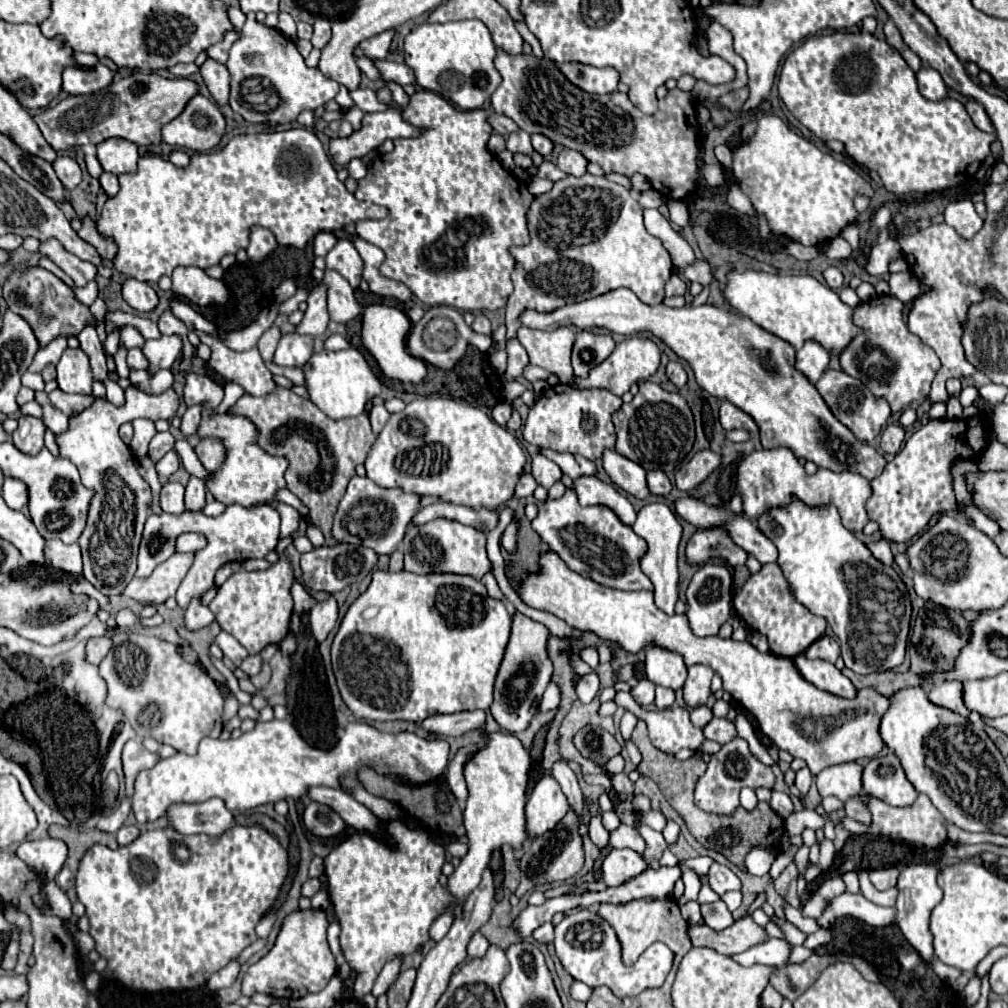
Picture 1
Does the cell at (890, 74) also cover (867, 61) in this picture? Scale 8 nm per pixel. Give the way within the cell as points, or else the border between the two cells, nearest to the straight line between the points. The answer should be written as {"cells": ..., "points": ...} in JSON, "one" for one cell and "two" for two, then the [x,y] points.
{"cells":"one","points":[[880,72]]}

